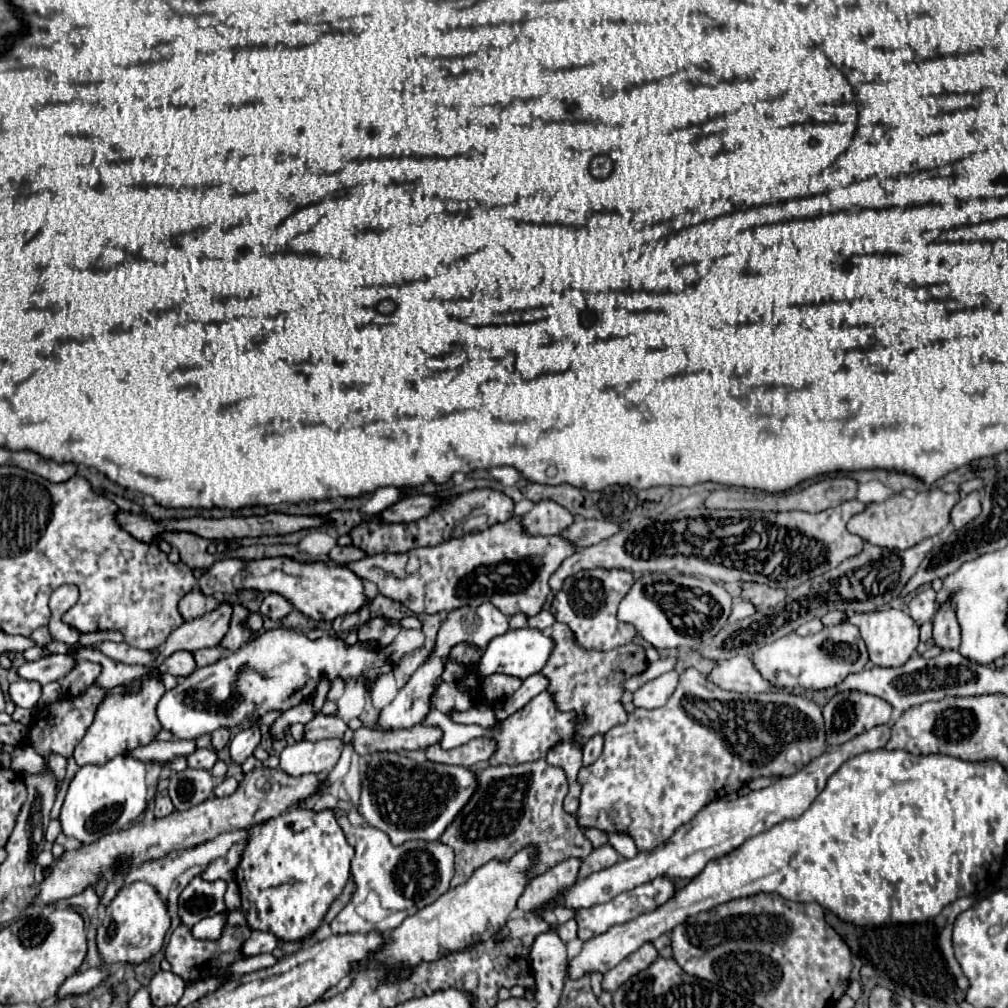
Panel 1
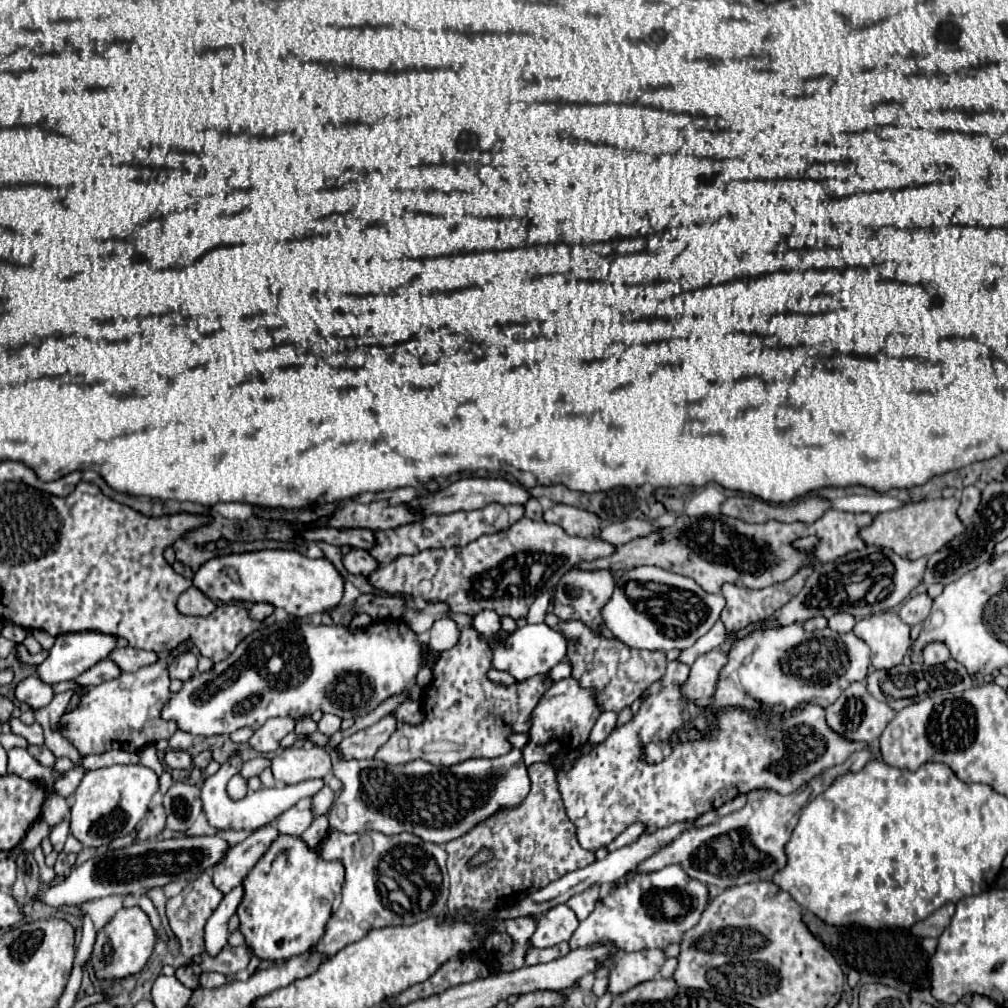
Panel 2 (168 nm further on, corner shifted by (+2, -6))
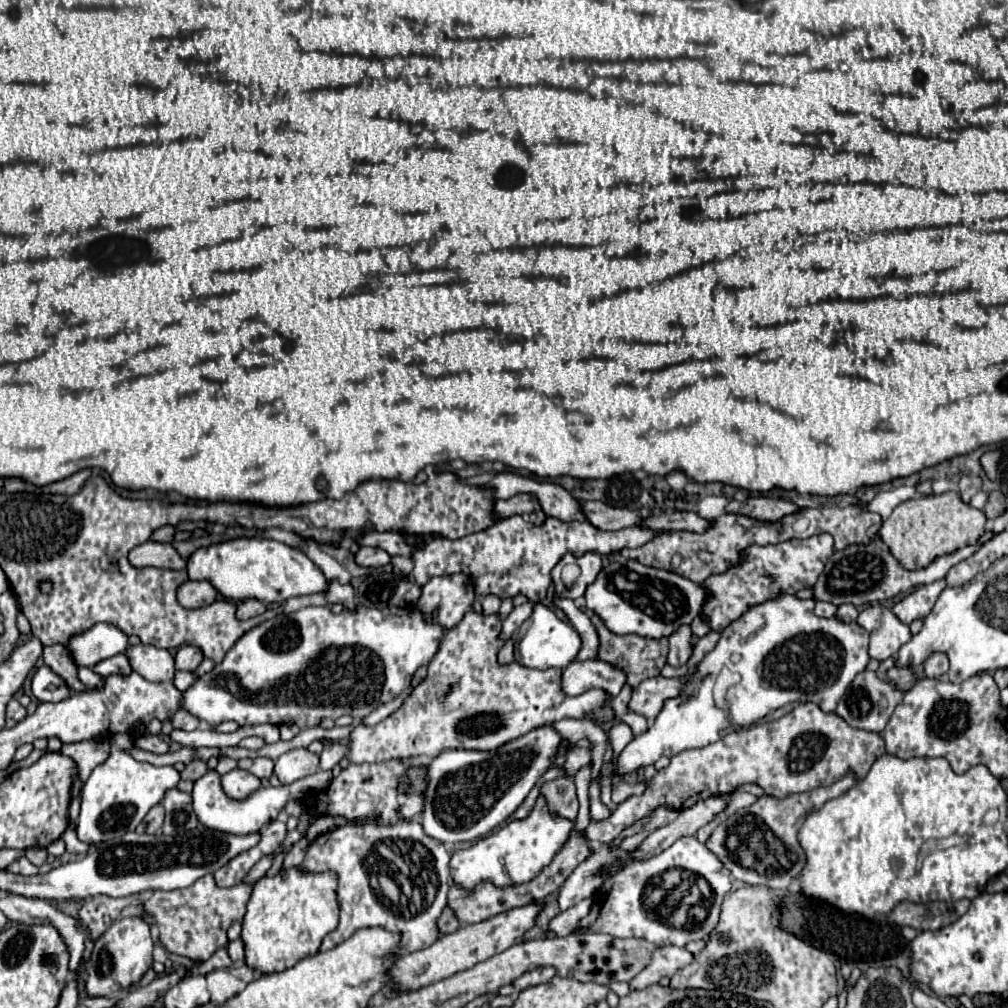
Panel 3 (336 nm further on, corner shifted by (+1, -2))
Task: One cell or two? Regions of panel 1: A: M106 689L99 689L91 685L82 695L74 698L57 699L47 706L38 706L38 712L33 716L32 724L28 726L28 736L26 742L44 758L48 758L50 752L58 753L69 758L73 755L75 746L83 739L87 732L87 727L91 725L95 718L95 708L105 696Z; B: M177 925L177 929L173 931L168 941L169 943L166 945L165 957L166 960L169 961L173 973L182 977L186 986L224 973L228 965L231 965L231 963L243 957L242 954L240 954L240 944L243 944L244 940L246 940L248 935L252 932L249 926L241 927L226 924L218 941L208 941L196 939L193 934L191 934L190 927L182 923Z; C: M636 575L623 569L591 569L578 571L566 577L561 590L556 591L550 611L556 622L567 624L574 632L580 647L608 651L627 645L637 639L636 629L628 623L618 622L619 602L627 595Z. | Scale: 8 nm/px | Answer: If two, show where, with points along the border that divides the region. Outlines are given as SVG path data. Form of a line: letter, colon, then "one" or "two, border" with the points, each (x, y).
A: one
B: one
C: one

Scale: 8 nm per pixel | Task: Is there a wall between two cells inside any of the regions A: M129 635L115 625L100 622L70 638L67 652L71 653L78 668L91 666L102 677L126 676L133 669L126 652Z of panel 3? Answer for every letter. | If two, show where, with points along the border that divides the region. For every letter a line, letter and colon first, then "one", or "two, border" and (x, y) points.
A: two, border (125, 653), (119, 652), (108, 656), (100, 660), (93, 668)

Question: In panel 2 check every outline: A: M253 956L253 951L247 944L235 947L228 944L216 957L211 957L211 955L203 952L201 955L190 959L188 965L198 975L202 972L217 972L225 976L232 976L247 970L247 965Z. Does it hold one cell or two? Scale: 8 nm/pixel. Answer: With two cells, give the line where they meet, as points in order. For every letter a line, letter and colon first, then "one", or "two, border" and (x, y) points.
A: one

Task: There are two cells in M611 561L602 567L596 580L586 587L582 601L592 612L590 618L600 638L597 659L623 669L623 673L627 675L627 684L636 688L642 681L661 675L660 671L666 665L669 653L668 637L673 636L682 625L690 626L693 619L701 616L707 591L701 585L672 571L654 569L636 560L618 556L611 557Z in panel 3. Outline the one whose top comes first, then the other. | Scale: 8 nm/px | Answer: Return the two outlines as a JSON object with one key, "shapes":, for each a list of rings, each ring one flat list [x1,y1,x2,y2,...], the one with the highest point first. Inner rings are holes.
{"shapes":[[[616,556,611,557,611,561,586,587,582,601,587,609,604,620,612,633,635,633,652,639,668,638,682,625,690,626,693,619,701,616,702,605,707,599,707,591,701,585,672,571,654,569,633,559]],[[591,614,590,618,600,638,600,648,597,659,604,660,623,669,623,673,627,675,627,684,636,688,642,681,658,677,661,675,664,665,667,663,669,653,669,641,666,637,660,639,652,639,650,637,642,637,635,633,629,635,616,635,610,629,607,629,604,620,597,614]]]}

